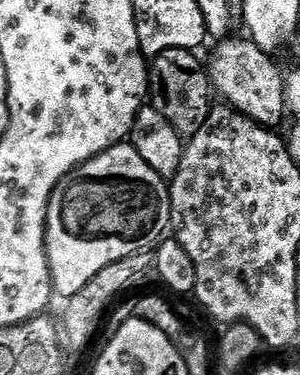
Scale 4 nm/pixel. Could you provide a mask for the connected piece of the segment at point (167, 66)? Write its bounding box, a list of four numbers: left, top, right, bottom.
[148,48,210,138]

